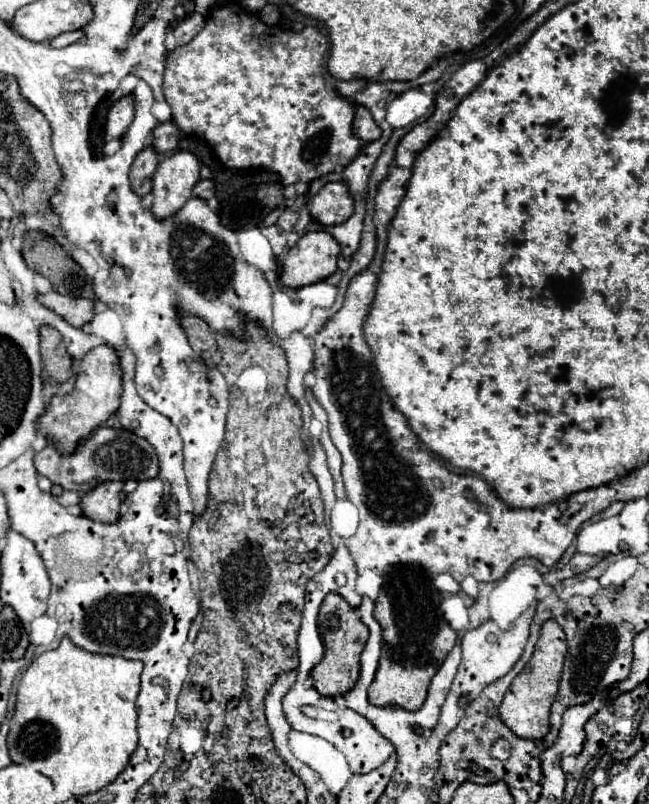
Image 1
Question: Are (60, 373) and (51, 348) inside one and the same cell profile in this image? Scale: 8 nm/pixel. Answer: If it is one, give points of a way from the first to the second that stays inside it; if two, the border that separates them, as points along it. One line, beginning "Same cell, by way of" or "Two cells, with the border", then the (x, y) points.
Same cell, by way of (56, 361)

